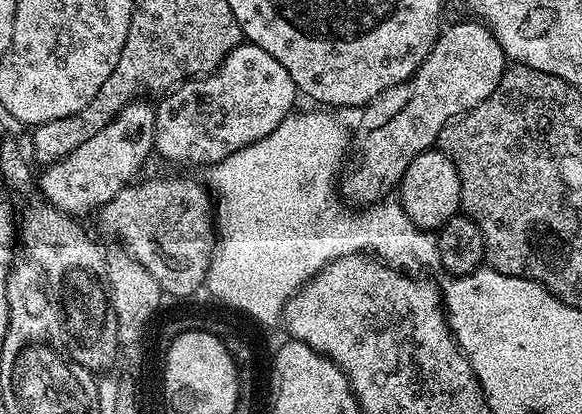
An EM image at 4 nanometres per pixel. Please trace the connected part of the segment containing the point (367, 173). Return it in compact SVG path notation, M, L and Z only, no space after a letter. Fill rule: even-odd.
M481 21L473 22L443 26L438 32L434 48L430 50L420 69L416 69L413 77L377 95L359 114L363 115L358 119L358 128L352 131L352 162L340 175L340 195L347 204L381 203L397 188L408 165L412 165L412 161L416 161L420 153L431 150L437 144L438 135L447 123L483 103L494 92L496 85L500 85L500 77L508 66L506 55L490 28Z

